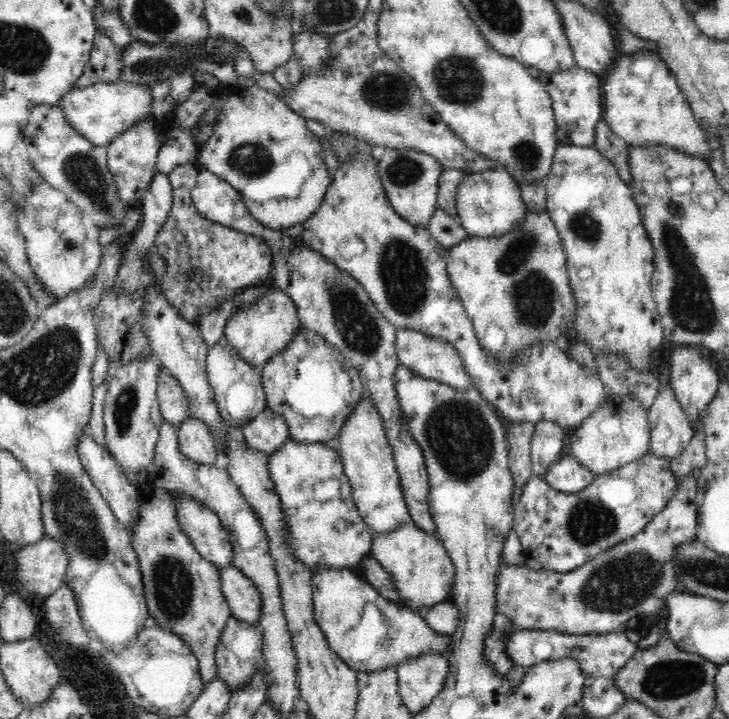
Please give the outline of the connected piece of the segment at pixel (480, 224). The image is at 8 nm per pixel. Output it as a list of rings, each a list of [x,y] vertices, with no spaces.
[[[504,168],[466,173],[457,186],[455,209],[458,222],[470,237],[501,237],[528,212],[518,182]]]

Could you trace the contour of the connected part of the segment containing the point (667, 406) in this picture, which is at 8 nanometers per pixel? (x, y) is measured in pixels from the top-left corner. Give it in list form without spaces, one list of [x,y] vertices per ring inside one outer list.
[[[669,382],[659,383],[658,394],[648,410],[649,450],[652,455],[674,458],[690,443],[694,429]]]

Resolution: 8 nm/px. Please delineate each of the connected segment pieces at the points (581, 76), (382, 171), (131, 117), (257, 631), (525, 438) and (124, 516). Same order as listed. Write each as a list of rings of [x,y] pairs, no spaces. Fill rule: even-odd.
[[[574,65],[570,70],[562,70],[562,72],[549,74],[544,71],[538,79],[551,96],[555,114],[556,138],[560,144],[592,146],[596,125],[603,118],[601,77]]]
[[[385,148],[379,160],[377,171],[386,191],[392,210],[412,226],[427,227],[437,209],[439,178],[444,166],[430,154],[411,148],[398,150]]]
[[[121,81],[92,84],[82,88],[76,87],[59,100],[57,108],[64,113],[67,124],[84,138],[90,139],[90,142],[96,146],[107,146],[118,135],[126,132],[140,119],[146,117],[154,119],[159,130],[163,128],[152,114],[153,95],[152,92],[150,95],[148,88],[151,89],[151,86],[132,85]]]
[[[230,617],[218,644],[216,646],[215,661],[217,666],[217,678],[223,680],[231,692],[236,692],[240,686],[252,680],[258,668],[262,666],[263,632],[258,624],[238,620]]]
[[[530,422],[515,423],[507,434],[509,450],[509,469],[514,483],[512,502],[517,504],[523,486],[533,475],[532,457],[530,454],[531,440],[536,424]]]
[[[89,430],[80,435],[79,446],[81,463],[89,474],[94,486],[98,488],[101,495],[106,499],[115,517],[131,532],[131,528],[134,526],[133,522],[139,517],[139,491],[137,487],[131,485],[130,481],[126,479],[127,476],[122,471],[122,467],[114,461],[112,455],[108,454],[108,448],[104,449],[92,439]]]

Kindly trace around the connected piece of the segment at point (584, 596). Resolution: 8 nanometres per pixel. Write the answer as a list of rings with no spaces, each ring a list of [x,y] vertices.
[[[686,476],[679,479],[676,494],[638,534],[618,543],[616,546],[598,554],[584,566],[567,573],[533,570],[526,565],[500,564],[496,587],[497,612],[503,614],[518,629],[554,630],[560,634],[588,635],[608,634],[626,630],[626,622],[636,616],[666,613],[666,600],[672,592],[682,590],[676,573],[679,549],[684,542],[696,540],[698,532],[698,509],[695,498],[697,495],[697,480]]]

